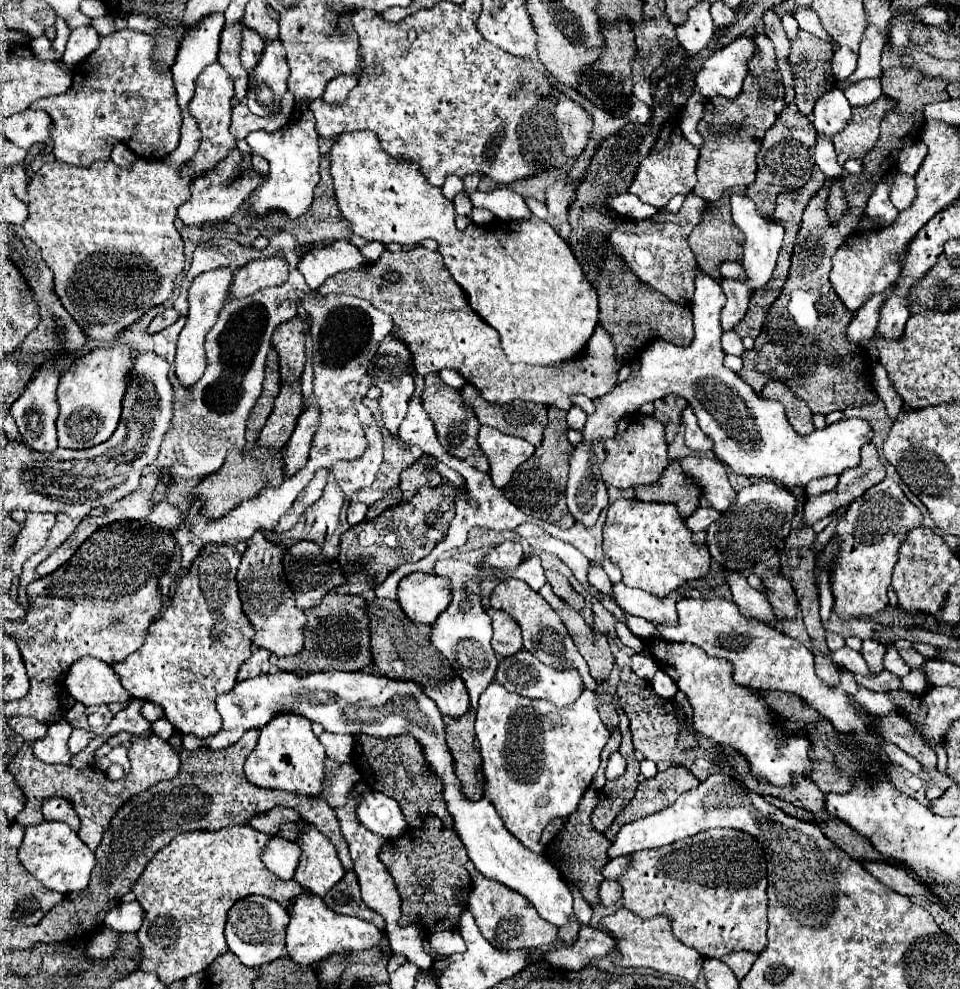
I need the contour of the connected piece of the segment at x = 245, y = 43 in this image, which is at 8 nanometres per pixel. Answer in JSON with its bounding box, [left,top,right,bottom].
[240,28,266,76]

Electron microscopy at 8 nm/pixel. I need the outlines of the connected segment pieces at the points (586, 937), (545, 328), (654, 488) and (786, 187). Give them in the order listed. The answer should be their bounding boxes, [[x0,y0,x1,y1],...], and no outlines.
[[544,924,618,970],[330,130,598,366],[636,460,700,518],[744,10,816,218]]

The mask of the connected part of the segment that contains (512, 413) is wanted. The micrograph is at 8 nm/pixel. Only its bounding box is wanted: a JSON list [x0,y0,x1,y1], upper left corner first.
[462,384,548,446]

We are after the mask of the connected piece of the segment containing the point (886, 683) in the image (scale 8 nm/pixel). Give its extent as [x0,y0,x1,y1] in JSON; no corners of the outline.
[856,670,902,692]

